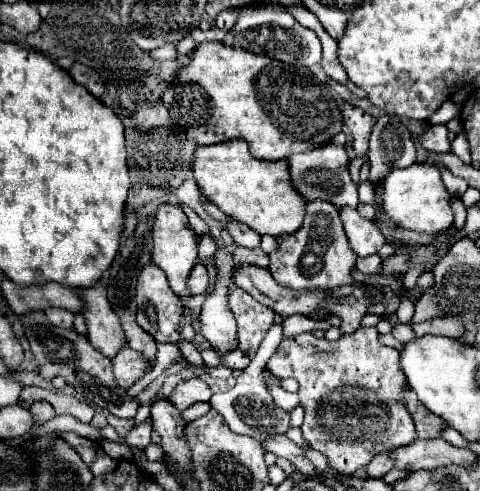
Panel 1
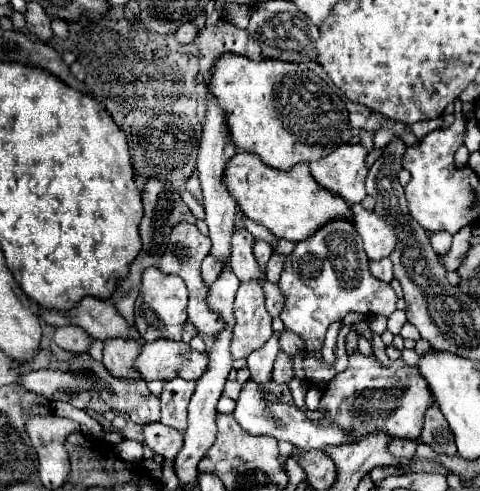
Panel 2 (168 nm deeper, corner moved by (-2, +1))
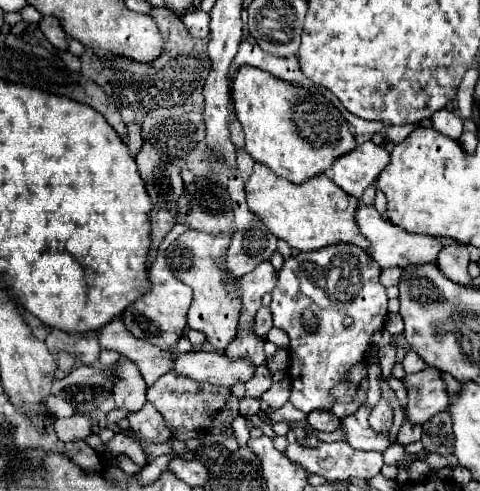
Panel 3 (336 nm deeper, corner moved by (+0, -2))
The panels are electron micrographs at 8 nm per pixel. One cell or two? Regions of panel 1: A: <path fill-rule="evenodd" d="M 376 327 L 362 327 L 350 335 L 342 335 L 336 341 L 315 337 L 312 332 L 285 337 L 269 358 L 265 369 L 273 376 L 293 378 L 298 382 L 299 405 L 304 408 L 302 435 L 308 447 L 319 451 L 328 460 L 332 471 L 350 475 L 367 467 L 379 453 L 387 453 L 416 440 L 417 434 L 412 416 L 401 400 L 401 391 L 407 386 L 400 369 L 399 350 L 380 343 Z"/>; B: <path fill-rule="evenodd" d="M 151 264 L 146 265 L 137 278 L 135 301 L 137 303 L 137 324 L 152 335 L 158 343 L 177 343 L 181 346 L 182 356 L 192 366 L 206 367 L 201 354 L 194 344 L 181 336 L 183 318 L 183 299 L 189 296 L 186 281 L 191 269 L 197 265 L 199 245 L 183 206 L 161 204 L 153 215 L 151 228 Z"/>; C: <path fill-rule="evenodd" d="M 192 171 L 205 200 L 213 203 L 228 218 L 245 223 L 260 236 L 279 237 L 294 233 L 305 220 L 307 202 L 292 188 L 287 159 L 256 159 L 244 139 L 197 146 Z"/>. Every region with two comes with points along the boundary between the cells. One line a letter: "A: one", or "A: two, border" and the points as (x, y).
A: one
B: two, border (151, 264), (156, 264), (165, 272), (167, 283), (182, 299)
C: one

